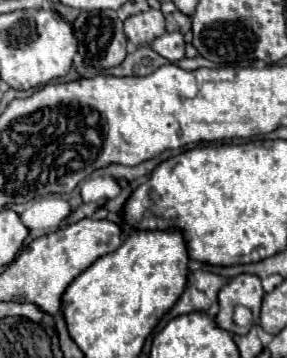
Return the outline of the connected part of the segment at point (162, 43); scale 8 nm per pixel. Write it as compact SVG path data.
M167 32L161 38L157 38L151 48L161 54L163 58L167 58L169 62L177 62L185 58L185 42L183 42L183 34L181 32Z

